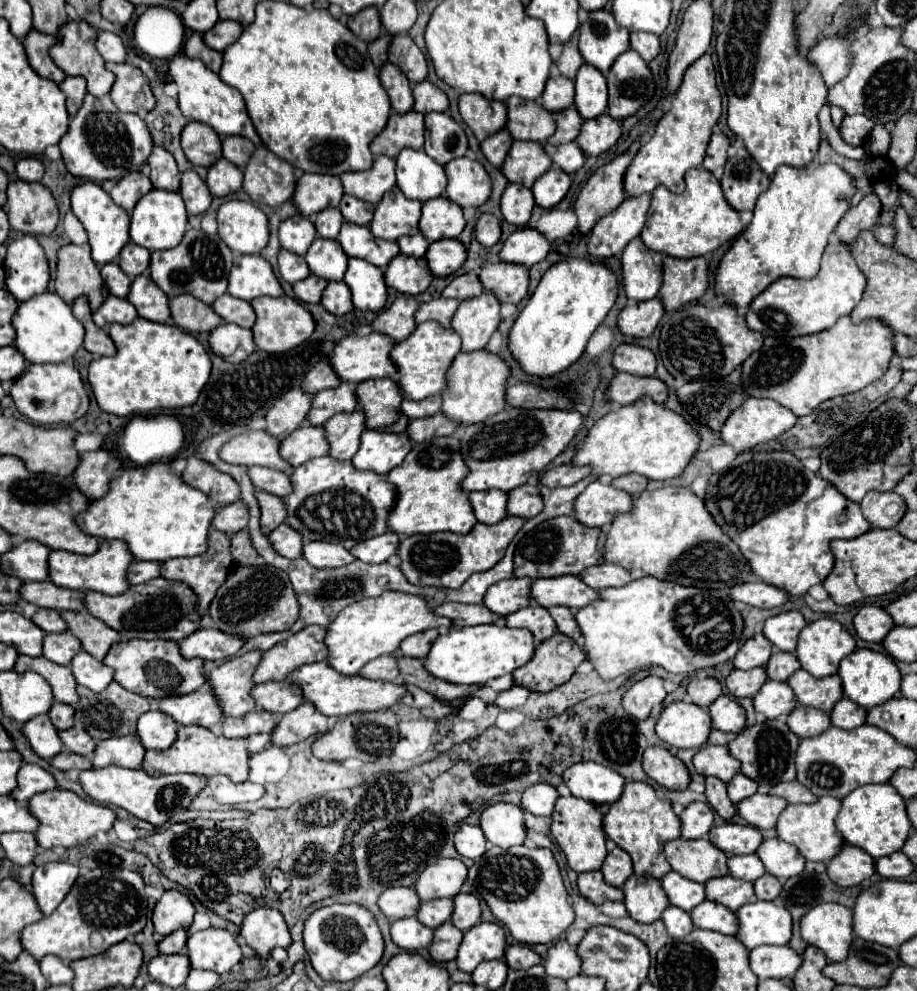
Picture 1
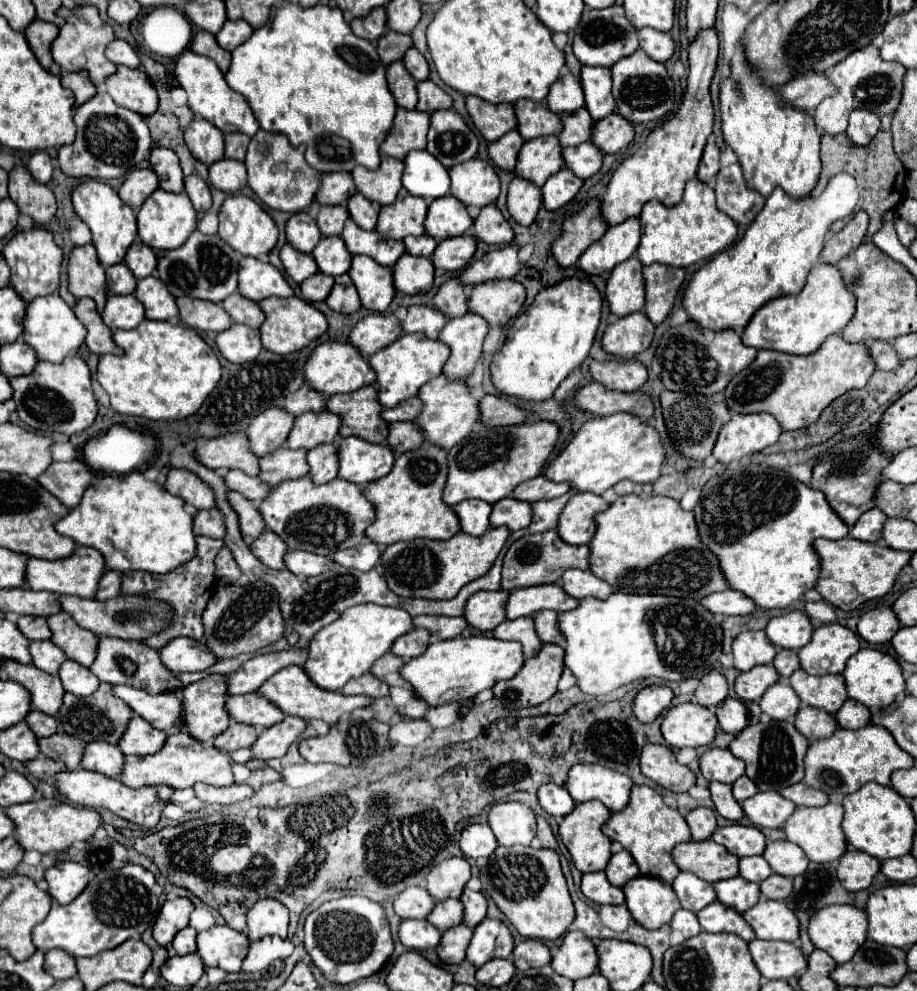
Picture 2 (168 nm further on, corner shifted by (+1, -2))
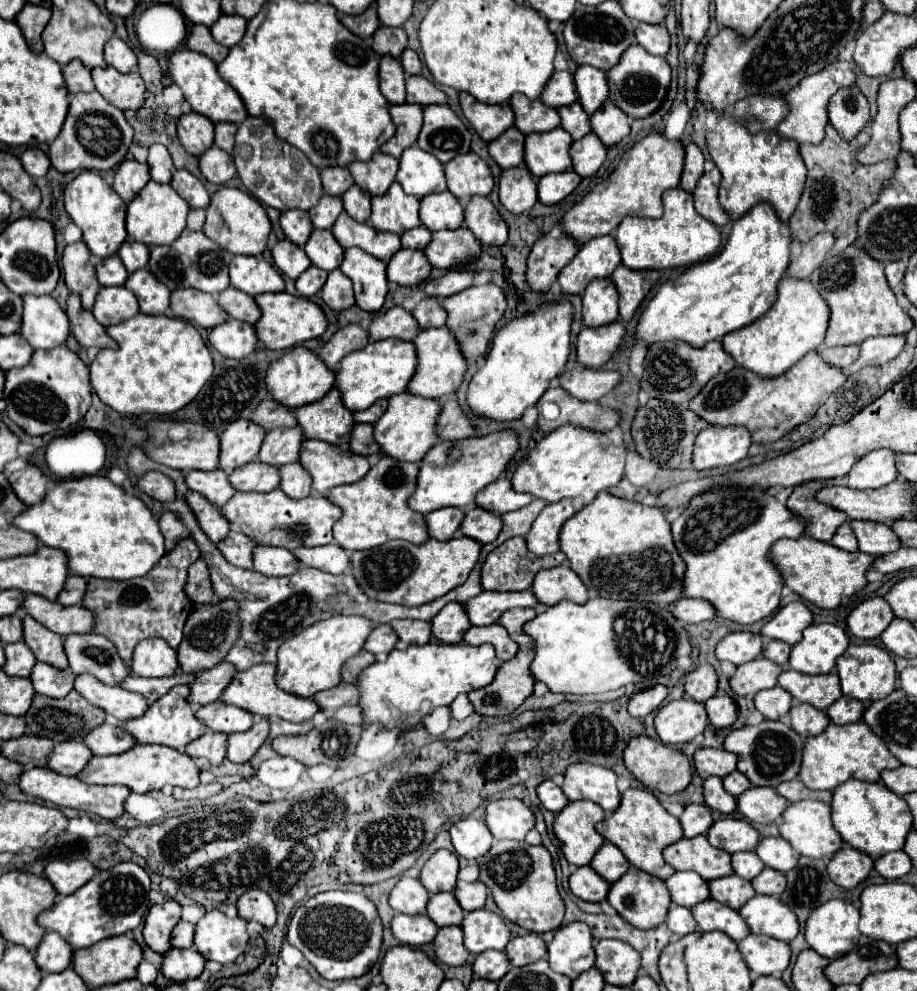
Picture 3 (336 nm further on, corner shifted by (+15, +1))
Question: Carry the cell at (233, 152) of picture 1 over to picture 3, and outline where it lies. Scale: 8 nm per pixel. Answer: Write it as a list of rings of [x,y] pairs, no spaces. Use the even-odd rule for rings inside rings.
[[[217,123],[215,125],[215,145],[227,153],[233,151],[233,141],[235,141],[235,131],[237,125],[233,123]]]

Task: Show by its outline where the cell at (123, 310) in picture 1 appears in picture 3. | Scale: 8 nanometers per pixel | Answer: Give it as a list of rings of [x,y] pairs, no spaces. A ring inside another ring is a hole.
[[[103,287],[95,299],[93,315],[103,325],[123,323],[139,313],[135,295],[125,287]]]

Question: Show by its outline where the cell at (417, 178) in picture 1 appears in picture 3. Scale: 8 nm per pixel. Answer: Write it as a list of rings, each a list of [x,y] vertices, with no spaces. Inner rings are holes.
[[[413,145],[405,149],[399,159],[397,181],[409,195],[421,193],[417,197],[425,197],[439,193],[445,189],[443,165],[431,153],[425,153]]]

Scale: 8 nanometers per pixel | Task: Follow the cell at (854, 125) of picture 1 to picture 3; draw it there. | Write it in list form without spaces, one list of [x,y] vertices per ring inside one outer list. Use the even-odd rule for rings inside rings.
[[[857,87],[841,89],[831,97],[829,121],[837,129],[841,139],[853,141],[857,133],[869,123],[869,119],[867,99]]]

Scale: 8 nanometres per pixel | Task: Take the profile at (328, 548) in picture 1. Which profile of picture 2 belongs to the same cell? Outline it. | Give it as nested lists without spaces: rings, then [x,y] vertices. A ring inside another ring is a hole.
[[[289,550],[283,556],[285,568],[289,572],[293,572],[295,576],[317,576],[321,572],[327,572],[333,568],[333,560],[327,556],[317,556],[311,552],[303,552],[303,550]]]

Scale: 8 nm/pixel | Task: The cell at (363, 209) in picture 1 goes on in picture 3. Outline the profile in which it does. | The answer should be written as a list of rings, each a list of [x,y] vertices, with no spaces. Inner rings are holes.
[[[353,185],[351,189],[347,189],[341,195],[343,201],[343,209],[349,213],[349,217],[353,217],[355,221],[367,221],[369,213],[371,213],[371,195],[365,193],[363,189],[359,189],[357,185]]]

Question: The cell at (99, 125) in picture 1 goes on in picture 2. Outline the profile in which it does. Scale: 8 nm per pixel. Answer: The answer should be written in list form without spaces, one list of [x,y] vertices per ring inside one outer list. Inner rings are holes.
[[[99,92],[85,104],[75,110],[77,138],[71,146],[59,148],[59,168],[73,178],[95,178],[109,180],[121,178],[133,170],[149,152],[151,136],[145,120],[127,108],[121,108],[113,102],[107,92]]]

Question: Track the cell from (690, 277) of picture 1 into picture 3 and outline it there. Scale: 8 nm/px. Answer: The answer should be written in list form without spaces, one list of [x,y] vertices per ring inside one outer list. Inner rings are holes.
[[[619,265],[611,279],[615,281],[615,287],[619,291],[619,315],[627,323],[633,319],[635,311],[647,297],[647,293],[653,289],[653,285],[659,281],[661,273],[657,269],[645,269],[645,271],[633,271],[625,265]]]

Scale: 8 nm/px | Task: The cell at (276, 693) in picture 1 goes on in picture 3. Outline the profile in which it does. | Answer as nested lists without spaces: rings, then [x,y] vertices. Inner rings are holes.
[[[223,701],[203,705],[195,713],[209,729],[221,731],[221,733],[245,731],[245,729],[239,729],[239,727],[249,729],[253,725],[253,715],[249,711],[235,707],[235,705],[225,705]]]

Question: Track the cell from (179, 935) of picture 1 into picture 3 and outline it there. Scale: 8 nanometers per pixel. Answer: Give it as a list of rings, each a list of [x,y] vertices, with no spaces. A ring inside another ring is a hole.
[[[179,921],[171,933],[171,947],[191,947],[193,945],[193,925],[187,921]]]

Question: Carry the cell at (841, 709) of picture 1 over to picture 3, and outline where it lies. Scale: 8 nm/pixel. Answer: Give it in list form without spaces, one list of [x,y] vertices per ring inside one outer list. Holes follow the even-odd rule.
[[[841,697],[837,699],[829,709],[827,715],[831,719],[831,723],[835,725],[847,725],[847,723],[855,723],[861,719],[863,713],[863,703],[857,699],[849,699],[849,697]]]

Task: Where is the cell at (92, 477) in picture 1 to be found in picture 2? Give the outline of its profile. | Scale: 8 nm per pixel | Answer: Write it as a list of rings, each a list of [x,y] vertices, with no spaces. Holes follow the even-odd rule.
[[[77,460],[71,462],[53,462],[43,476],[37,478],[47,492],[51,492],[61,504],[67,508],[75,508],[79,504],[85,488],[93,480],[93,472]]]

